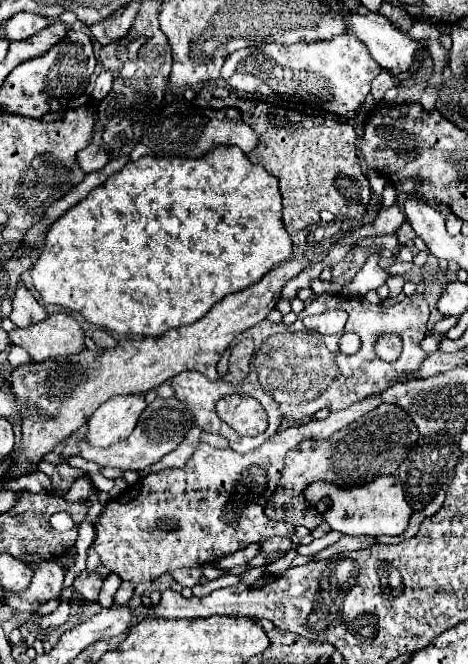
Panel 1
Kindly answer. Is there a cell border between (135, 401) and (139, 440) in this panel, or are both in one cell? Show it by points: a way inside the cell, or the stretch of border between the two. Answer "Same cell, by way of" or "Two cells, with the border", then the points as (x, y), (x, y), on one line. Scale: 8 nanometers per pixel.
Two cells, with the border (85, 438), (95, 448), (106, 448), (116, 444), (118, 441), (127, 439), (136, 428), (138, 419), (146, 410), (147, 404)

